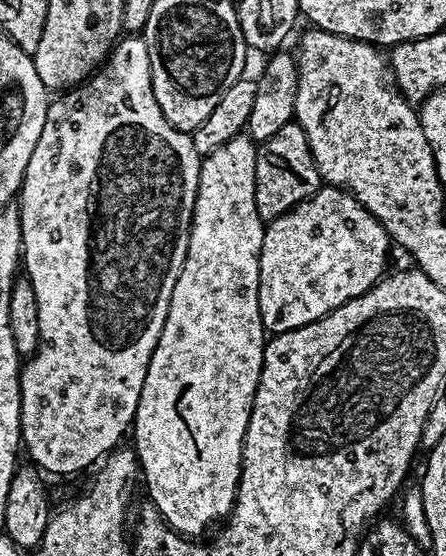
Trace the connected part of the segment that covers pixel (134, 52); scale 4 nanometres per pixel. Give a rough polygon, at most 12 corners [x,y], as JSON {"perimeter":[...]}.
{"perimeter":[[124,35],[46,111],[18,204],[21,439],[136,420],[201,157]]}

